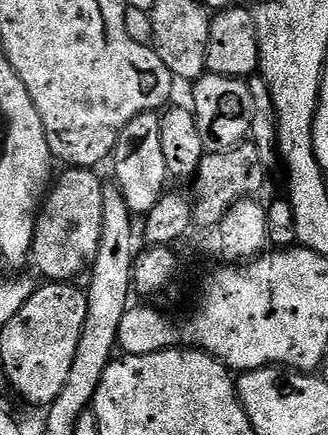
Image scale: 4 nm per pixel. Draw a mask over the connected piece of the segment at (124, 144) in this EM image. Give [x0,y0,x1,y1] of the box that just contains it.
[110,112,170,214]

